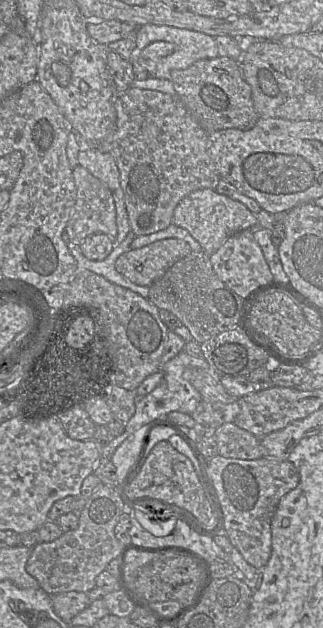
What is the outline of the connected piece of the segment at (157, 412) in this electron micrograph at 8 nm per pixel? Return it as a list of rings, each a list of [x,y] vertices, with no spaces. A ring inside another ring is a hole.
[[[184,351],[179,352],[174,358],[168,361],[163,367],[164,378],[162,382],[149,394],[144,397],[137,398],[135,413],[126,422],[125,431],[114,437],[113,440],[102,448],[102,458],[111,458],[117,447],[132,433],[139,428],[146,426],[146,428],[154,421],[166,418],[170,412],[178,411],[191,415],[198,404],[203,400],[201,394],[193,387],[193,385],[184,379],[183,373],[186,368],[200,368],[210,375],[219,379],[221,375],[209,365],[204,357],[192,356]]]

